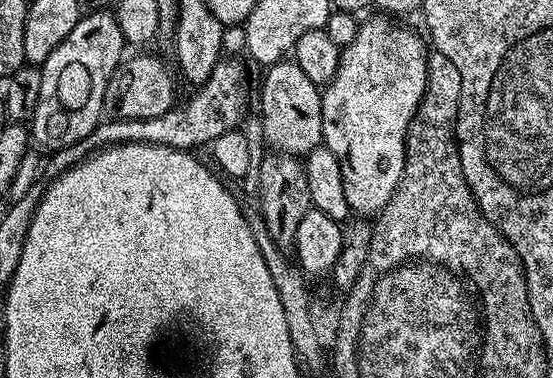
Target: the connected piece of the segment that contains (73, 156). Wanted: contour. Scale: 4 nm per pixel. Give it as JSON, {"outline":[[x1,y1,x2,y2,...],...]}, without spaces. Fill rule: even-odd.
{"outline":[[223,58,218,65,208,74,208,82,197,85,193,89,190,101,179,110,172,107,159,117,144,118,143,120,107,119,99,122,80,142,67,148,59,148,53,153,50,160,51,177,68,171,73,164,85,160,87,156,115,144,159,144,169,148,183,150,198,150,198,147,213,144,220,134,235,131,247,115,246,109,246,68,238,60]]}

